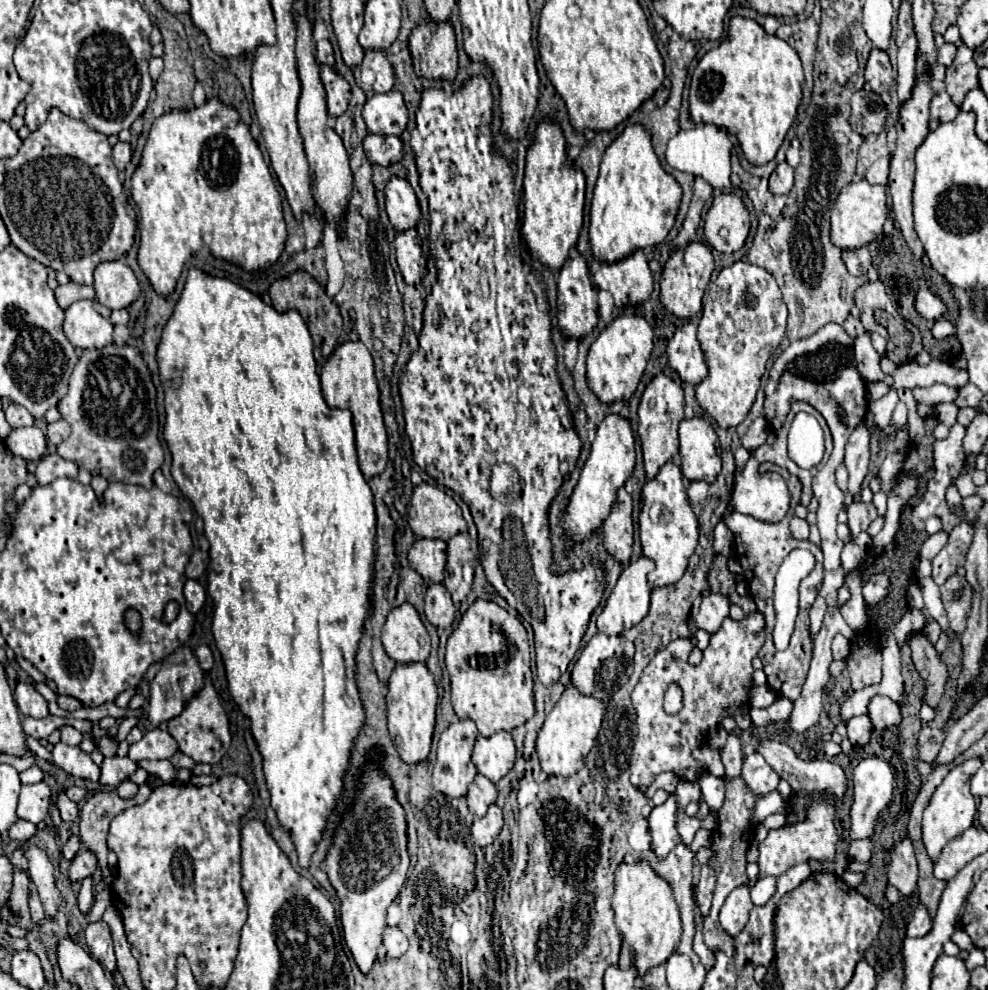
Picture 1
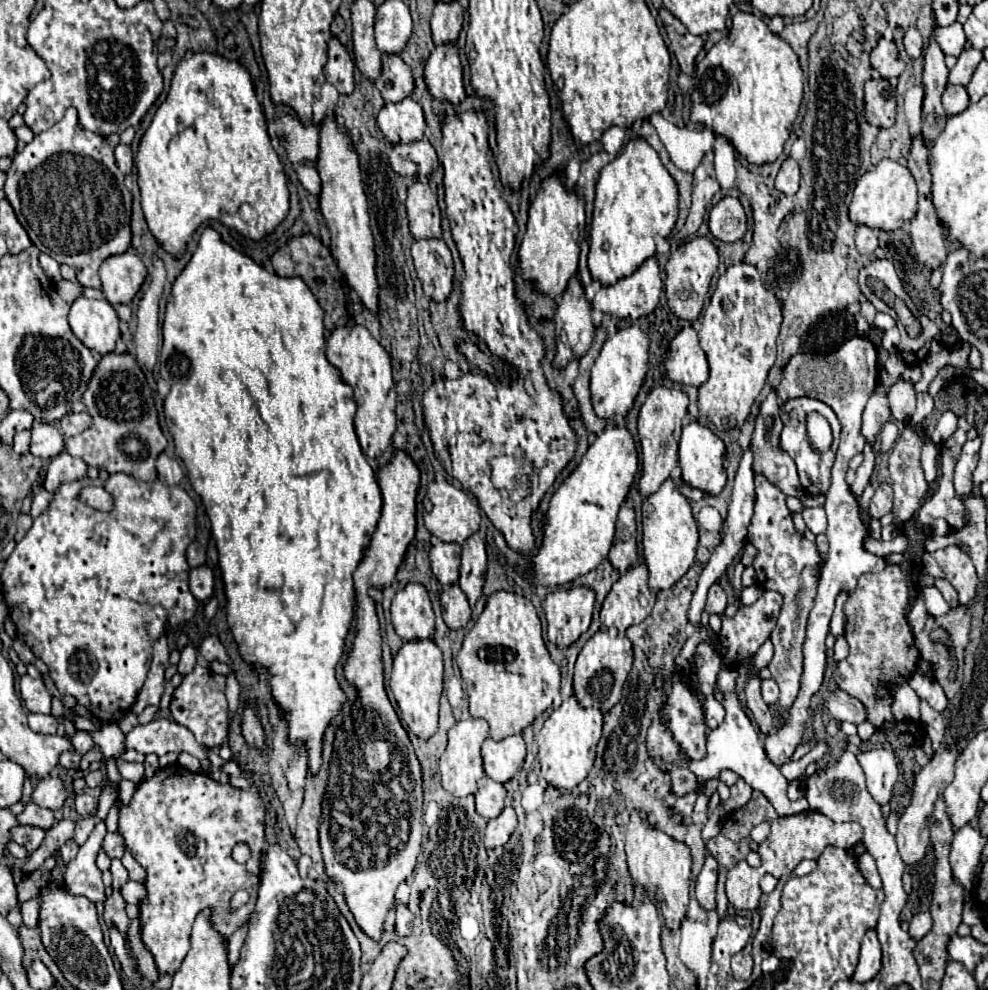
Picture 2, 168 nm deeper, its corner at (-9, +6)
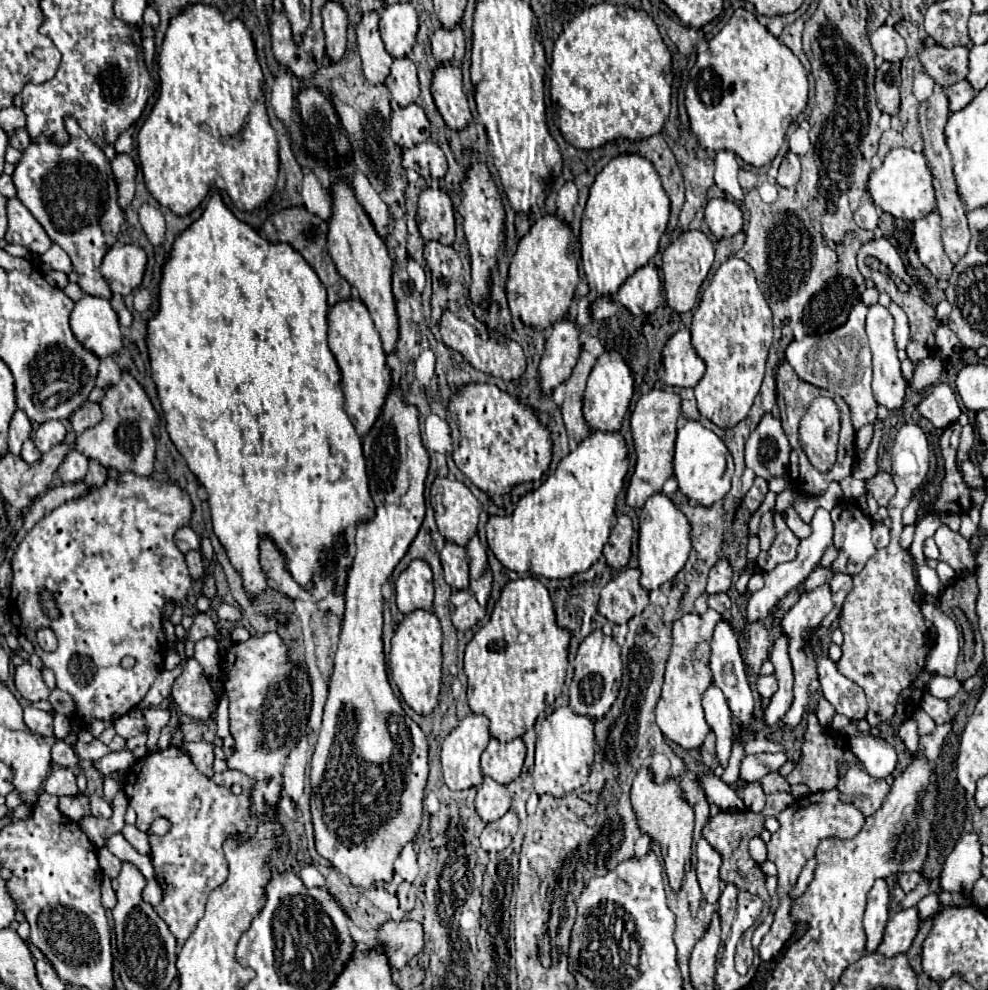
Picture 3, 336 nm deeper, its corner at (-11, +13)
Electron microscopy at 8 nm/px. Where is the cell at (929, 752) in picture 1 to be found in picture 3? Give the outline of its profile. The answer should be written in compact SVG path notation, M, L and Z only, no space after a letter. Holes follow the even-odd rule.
M925 693L925 695L923 695L921 709L923 709L923 711L925 711L937 725L943 725L943 723L946 723L951 719L948 702L933 697L931 693Z

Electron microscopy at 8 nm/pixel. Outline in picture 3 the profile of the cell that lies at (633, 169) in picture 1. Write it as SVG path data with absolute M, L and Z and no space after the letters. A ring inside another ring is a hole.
M639 153L611 159L595 177L581 225L581 261L591 291L611 295L635 267L655 257L659 239L669 223L671 201L655 165Z

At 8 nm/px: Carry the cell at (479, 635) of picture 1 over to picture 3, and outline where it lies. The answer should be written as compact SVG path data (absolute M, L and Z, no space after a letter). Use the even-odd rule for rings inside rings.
M523 577L503 587L489 621L473 635L464 653L469 707L489 717L495 739L521 737L555 702L565 683L569 639L569 631L555 625L549 591L539 579Z

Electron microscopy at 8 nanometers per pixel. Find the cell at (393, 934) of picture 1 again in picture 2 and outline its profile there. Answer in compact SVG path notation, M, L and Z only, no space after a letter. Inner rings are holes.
M399 904L399 906L395 908L395 912L397 912L395 932L397 932L399 936L409 936L409 934L411 934L411 926L413 926L413 914L411 914L409 908L403 906L403 904Z

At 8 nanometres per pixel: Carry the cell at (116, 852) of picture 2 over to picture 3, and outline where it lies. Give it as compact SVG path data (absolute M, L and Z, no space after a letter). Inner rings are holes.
M125 825L121 835L135 847L135 851L139 851L141 855L149 855L149 841L147 841L147 835L141 833L135 825Z

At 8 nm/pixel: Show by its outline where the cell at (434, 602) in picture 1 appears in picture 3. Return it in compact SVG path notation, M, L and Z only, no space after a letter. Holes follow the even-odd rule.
M453 589L449 599L449 611L453 627L459 631L473 627L479 619L485 617L485 611L479 607L477 599L469 589Z

